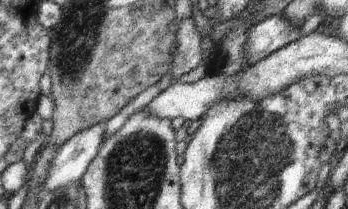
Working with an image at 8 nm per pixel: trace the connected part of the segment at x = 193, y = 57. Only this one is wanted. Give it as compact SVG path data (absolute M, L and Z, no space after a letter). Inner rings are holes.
M193 16L177 18L176 20L176 55L170 68L172 84L183 74L203 64L203 51L200 47L202 38L197 32Z

